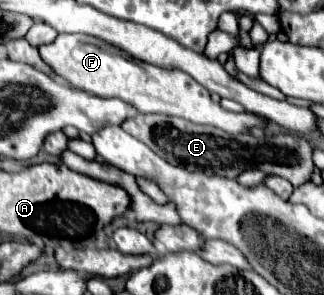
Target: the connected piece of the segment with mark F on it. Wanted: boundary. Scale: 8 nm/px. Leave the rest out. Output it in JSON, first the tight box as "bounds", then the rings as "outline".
{"bounds":[38,33,266,133],"outline":[[[62,33],[56,41],[38,47],[38,51],[42,59],[70,85],[100,97],[118,97],[122,101],[132,103],[140,113],[174,115],[192,123],[214,125],[228,133],[248,133],[248,127],[266,127],[266,121],[258,119],[252,113],[230,113],[222,109],[210,99],[210,93],[198,81],[188,77],[188,73],[166,71],[136,61],[122,53],[122,49],[108,45],[98,37],[88,37],[82,33]]]}

